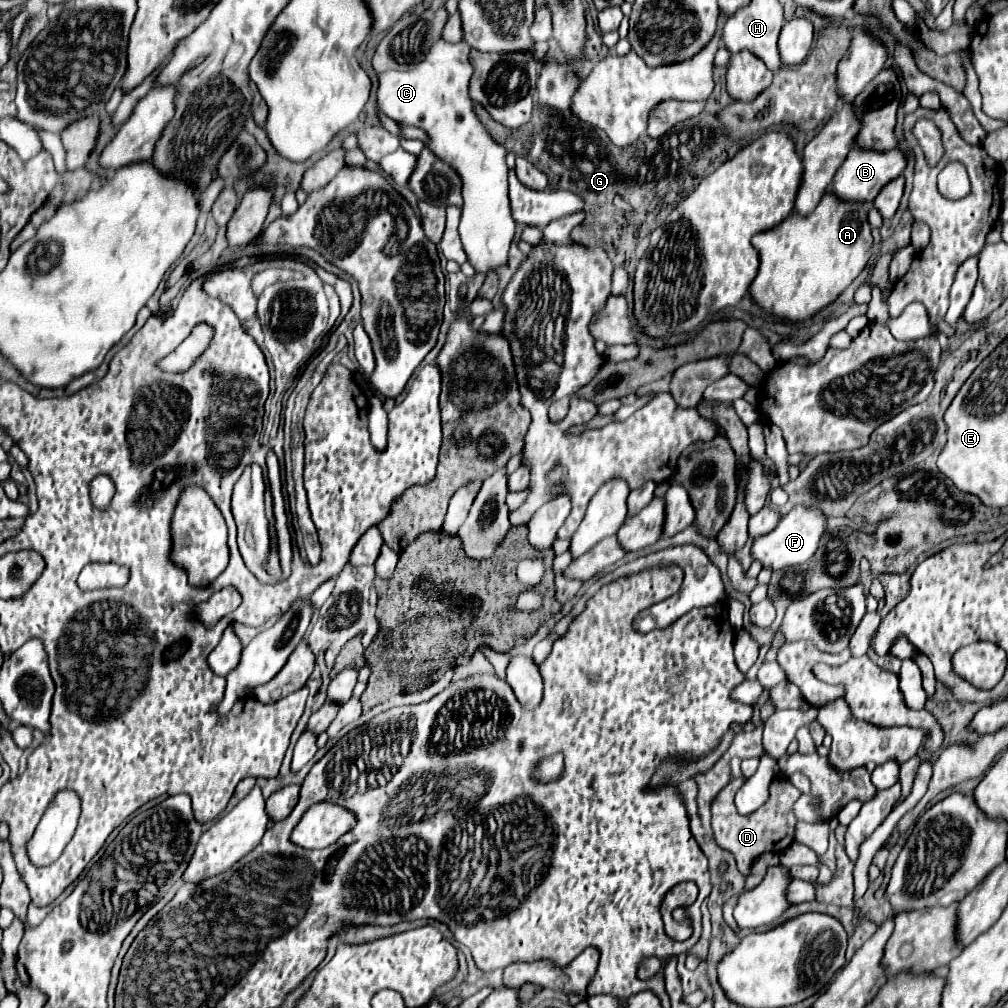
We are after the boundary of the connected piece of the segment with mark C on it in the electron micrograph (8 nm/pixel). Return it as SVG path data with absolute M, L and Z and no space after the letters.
M436 41L424 61L410 71L386 71L378 75L378 107L398 125L410 125L426 131L426 147L444 163L452 165L462 179L464 205L458 233L470 265L478 273L496 271L506 263L516 223L510 215L506 149L498 145L474 113L468 95L472 65L468 61L468 43Z

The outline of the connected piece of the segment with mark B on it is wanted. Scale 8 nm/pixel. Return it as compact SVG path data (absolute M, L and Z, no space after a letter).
M854 147L842 167L836 171L836 177L832 181L832 191L846 201L874 201L874 197L880 193L880 189L890 183L892 179L900 177L908 165L906 153L902 149L890 149L890 151L872 151L872 149L860 149Z

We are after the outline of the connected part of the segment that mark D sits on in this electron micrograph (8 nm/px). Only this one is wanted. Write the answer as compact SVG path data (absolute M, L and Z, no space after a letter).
M776 775L776 779L772 779L772 787L770 787L770 797L768 801L754 811L752 815L738 815L736 805L734 805L734 795L738 791L738 787L744 785L744 777L740 779L732 779L714 799L712 803L712 827L714 827L714 837L716 843L730 851L736 859L736 867L738 871L748 877L750 869L754 865L754 861L762 855L762 853L770 853L770 851L780 851L784 845L786 837L794 837L794 829L796 829L796 815L794 815L794 803L798 801L798 797L802 795L788 779L780 779L782 775Z

